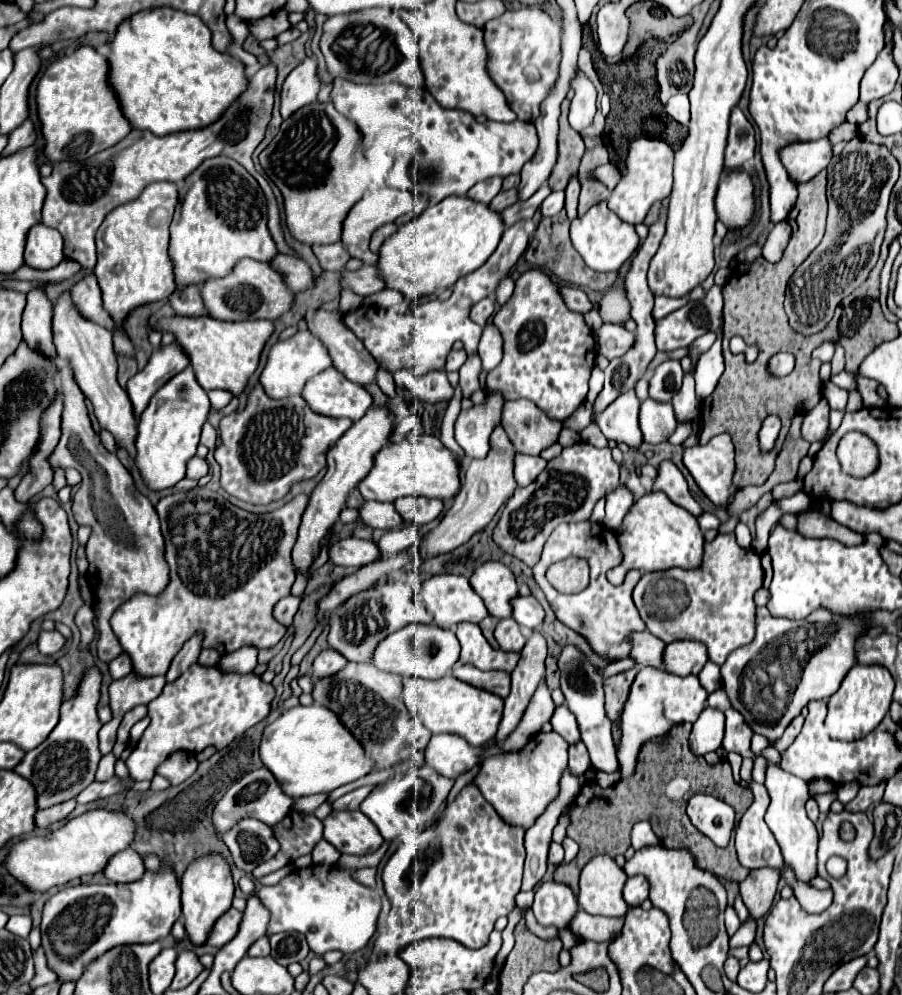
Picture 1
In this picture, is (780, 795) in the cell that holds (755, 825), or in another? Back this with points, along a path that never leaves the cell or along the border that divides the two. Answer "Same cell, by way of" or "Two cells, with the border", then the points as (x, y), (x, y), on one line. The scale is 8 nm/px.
Two cells, with the border (764, 784), (768, 792), (768, 799), (770, 799), (764, 819), (767, 826), (771, 829), (775, 840), (777, 840), (785, 862)

